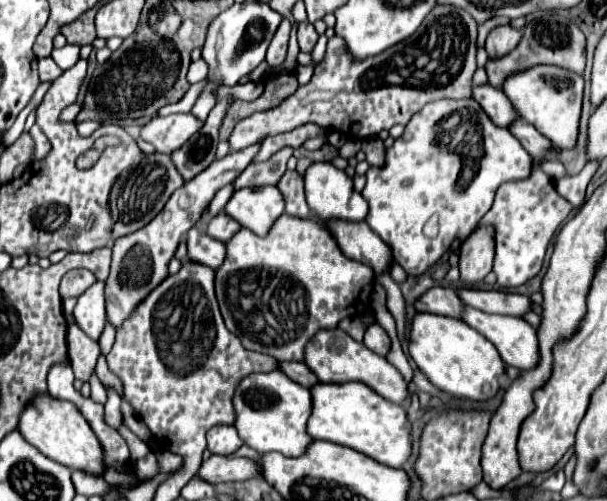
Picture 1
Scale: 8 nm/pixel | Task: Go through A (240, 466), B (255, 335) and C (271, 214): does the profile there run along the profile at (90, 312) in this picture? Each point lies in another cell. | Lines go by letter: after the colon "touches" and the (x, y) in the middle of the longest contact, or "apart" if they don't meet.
A: apart
B: apart
C: apart

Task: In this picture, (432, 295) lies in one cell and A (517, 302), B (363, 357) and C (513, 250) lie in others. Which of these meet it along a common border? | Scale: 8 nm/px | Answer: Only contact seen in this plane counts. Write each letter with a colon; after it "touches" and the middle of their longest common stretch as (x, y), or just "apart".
A: touches (459, 297)
B: apart
C: apart

